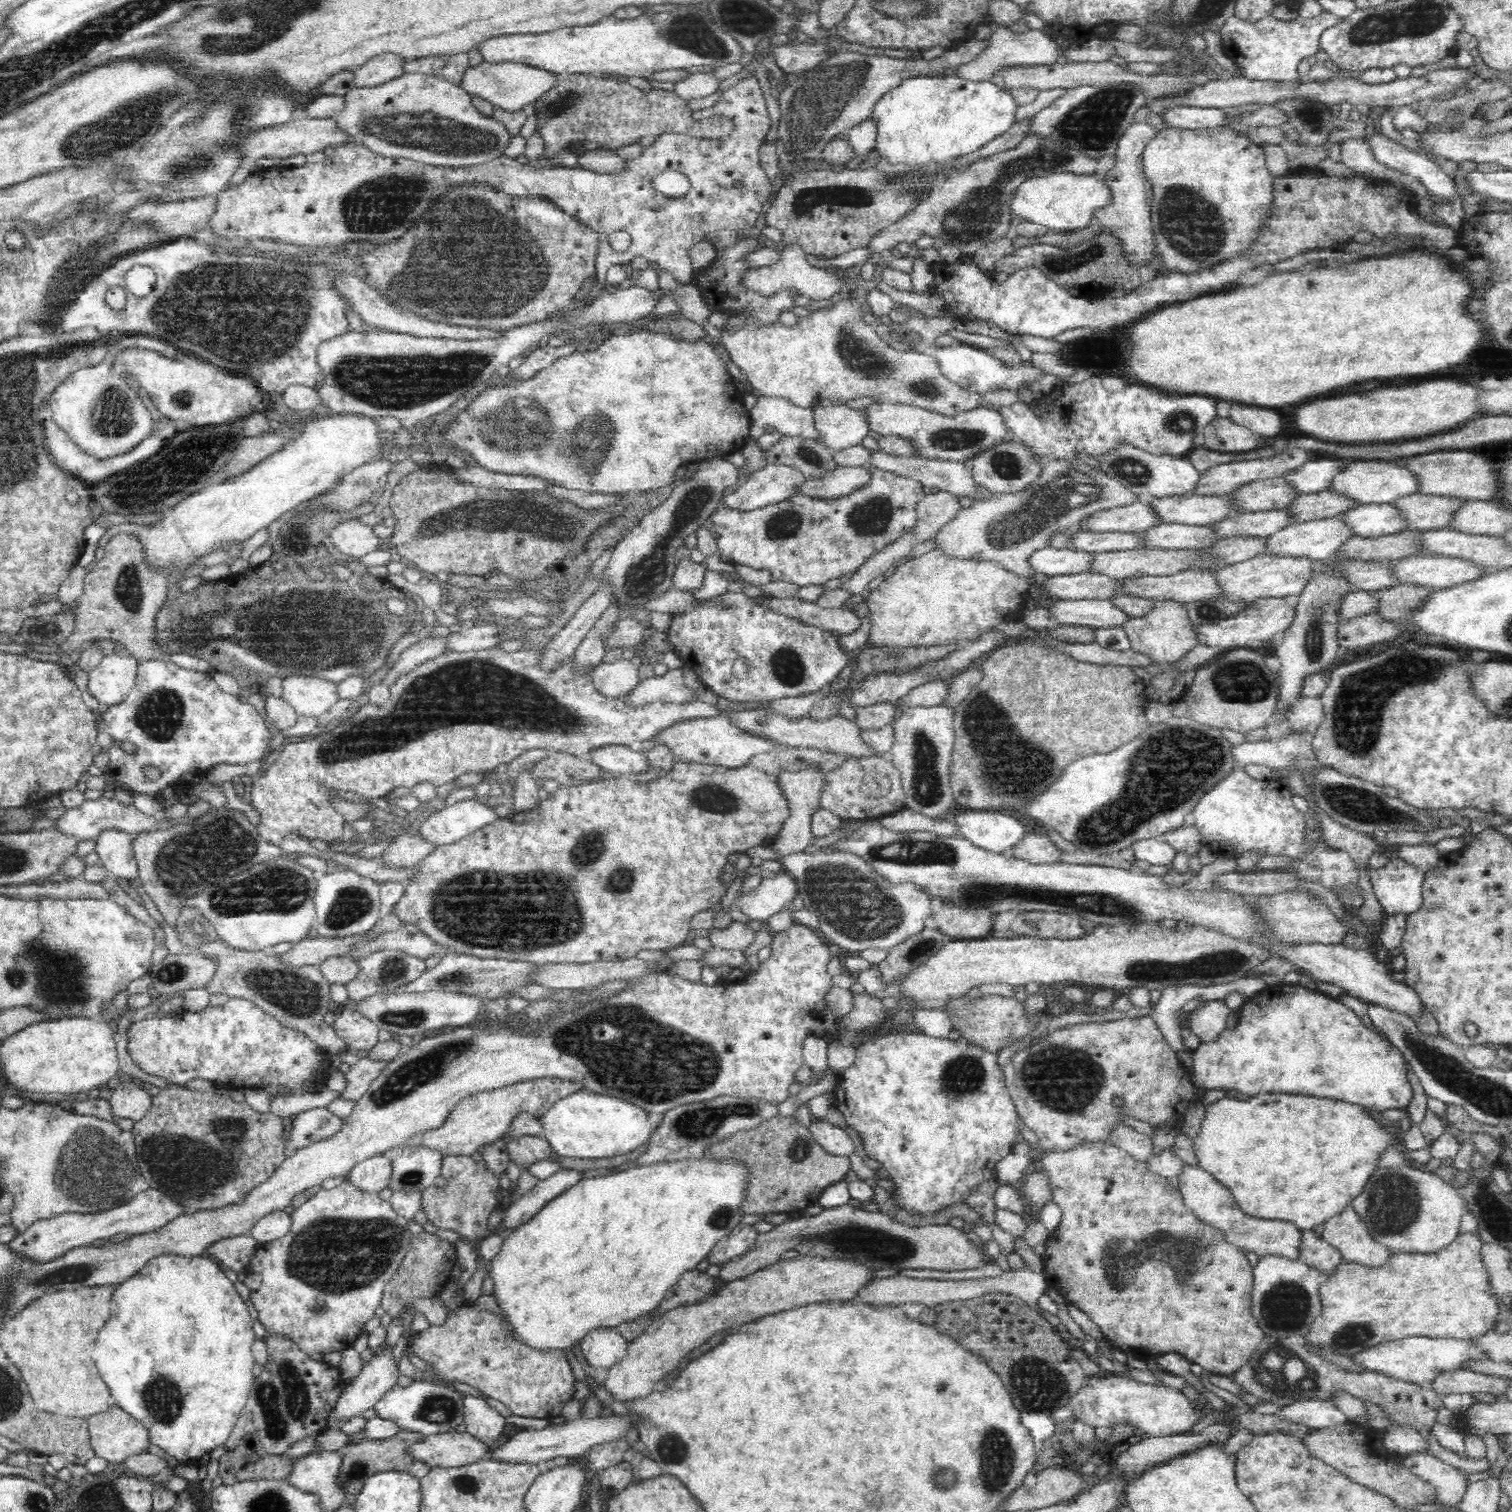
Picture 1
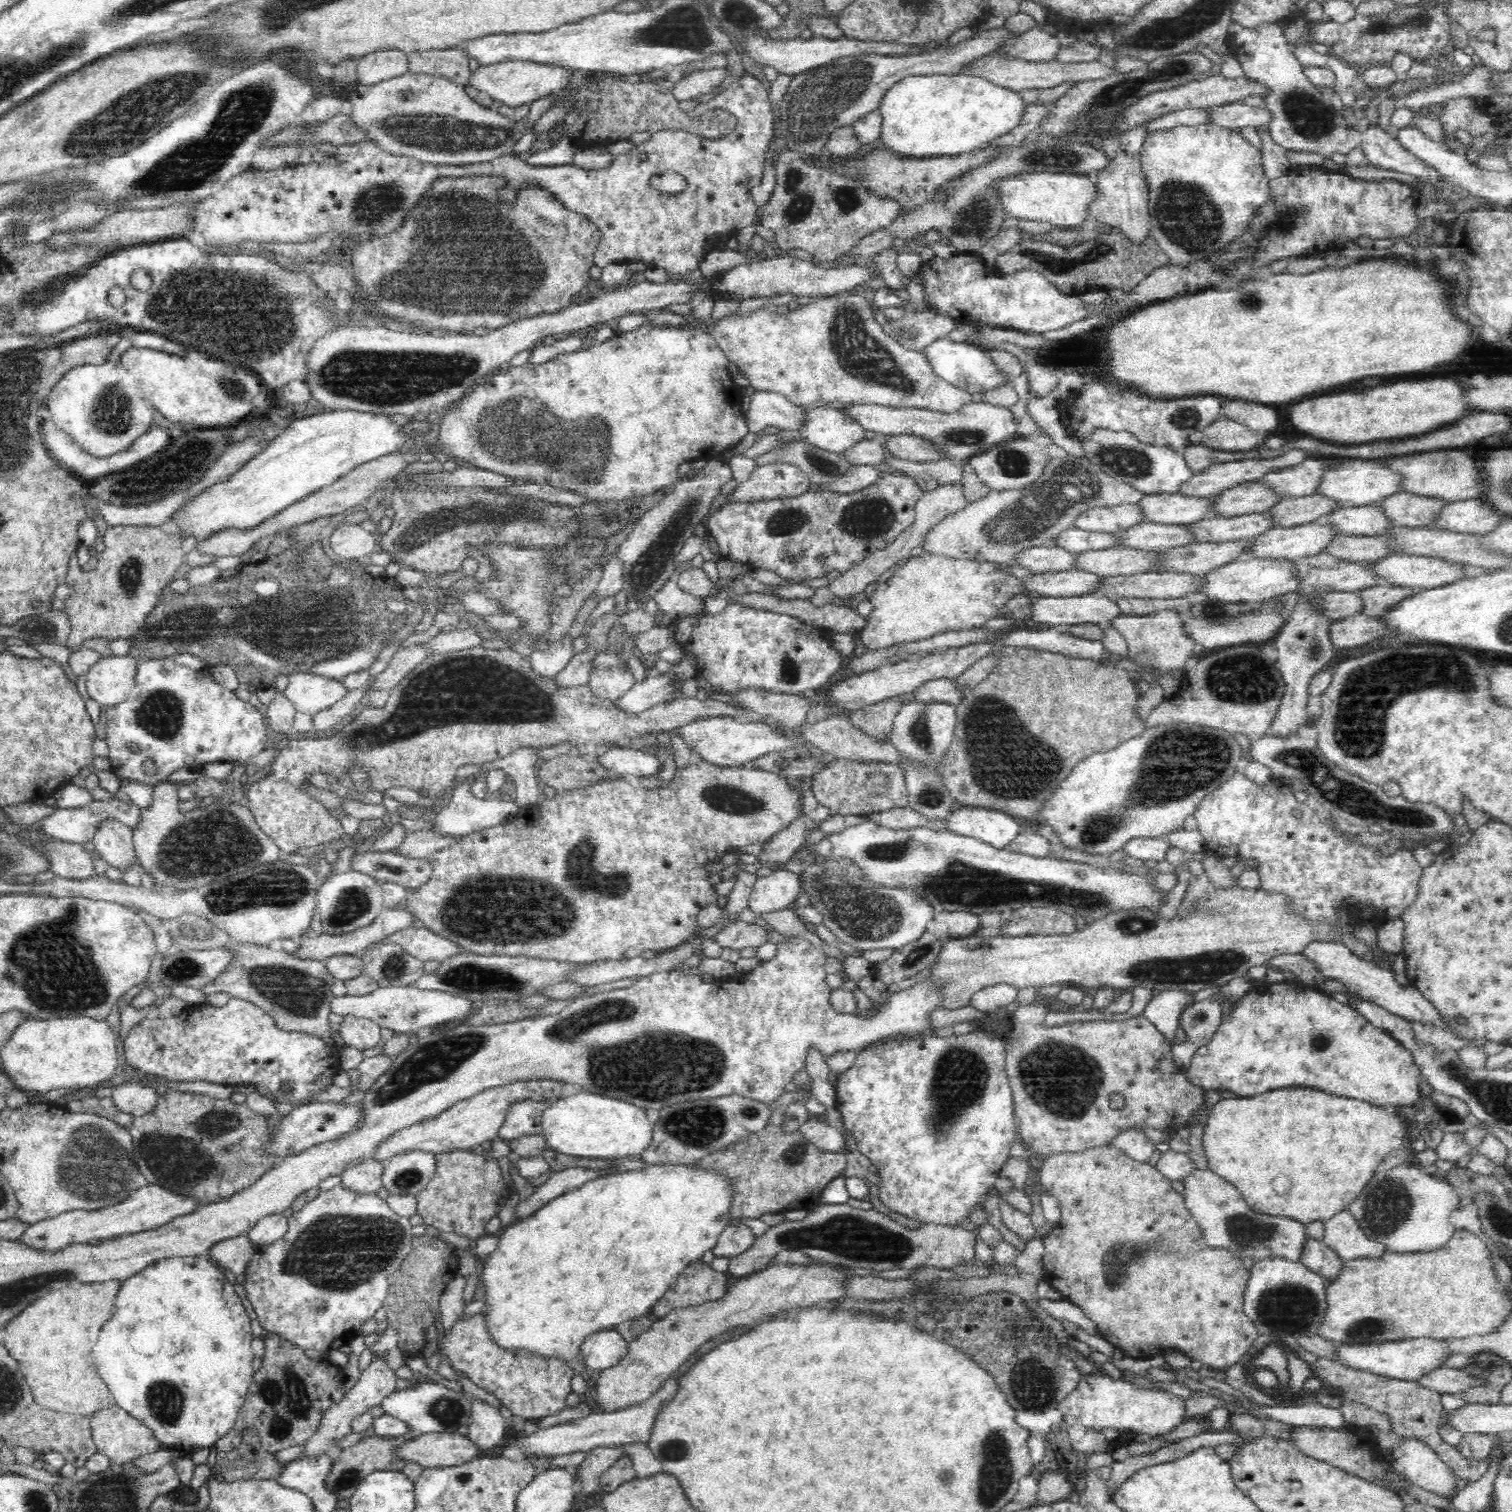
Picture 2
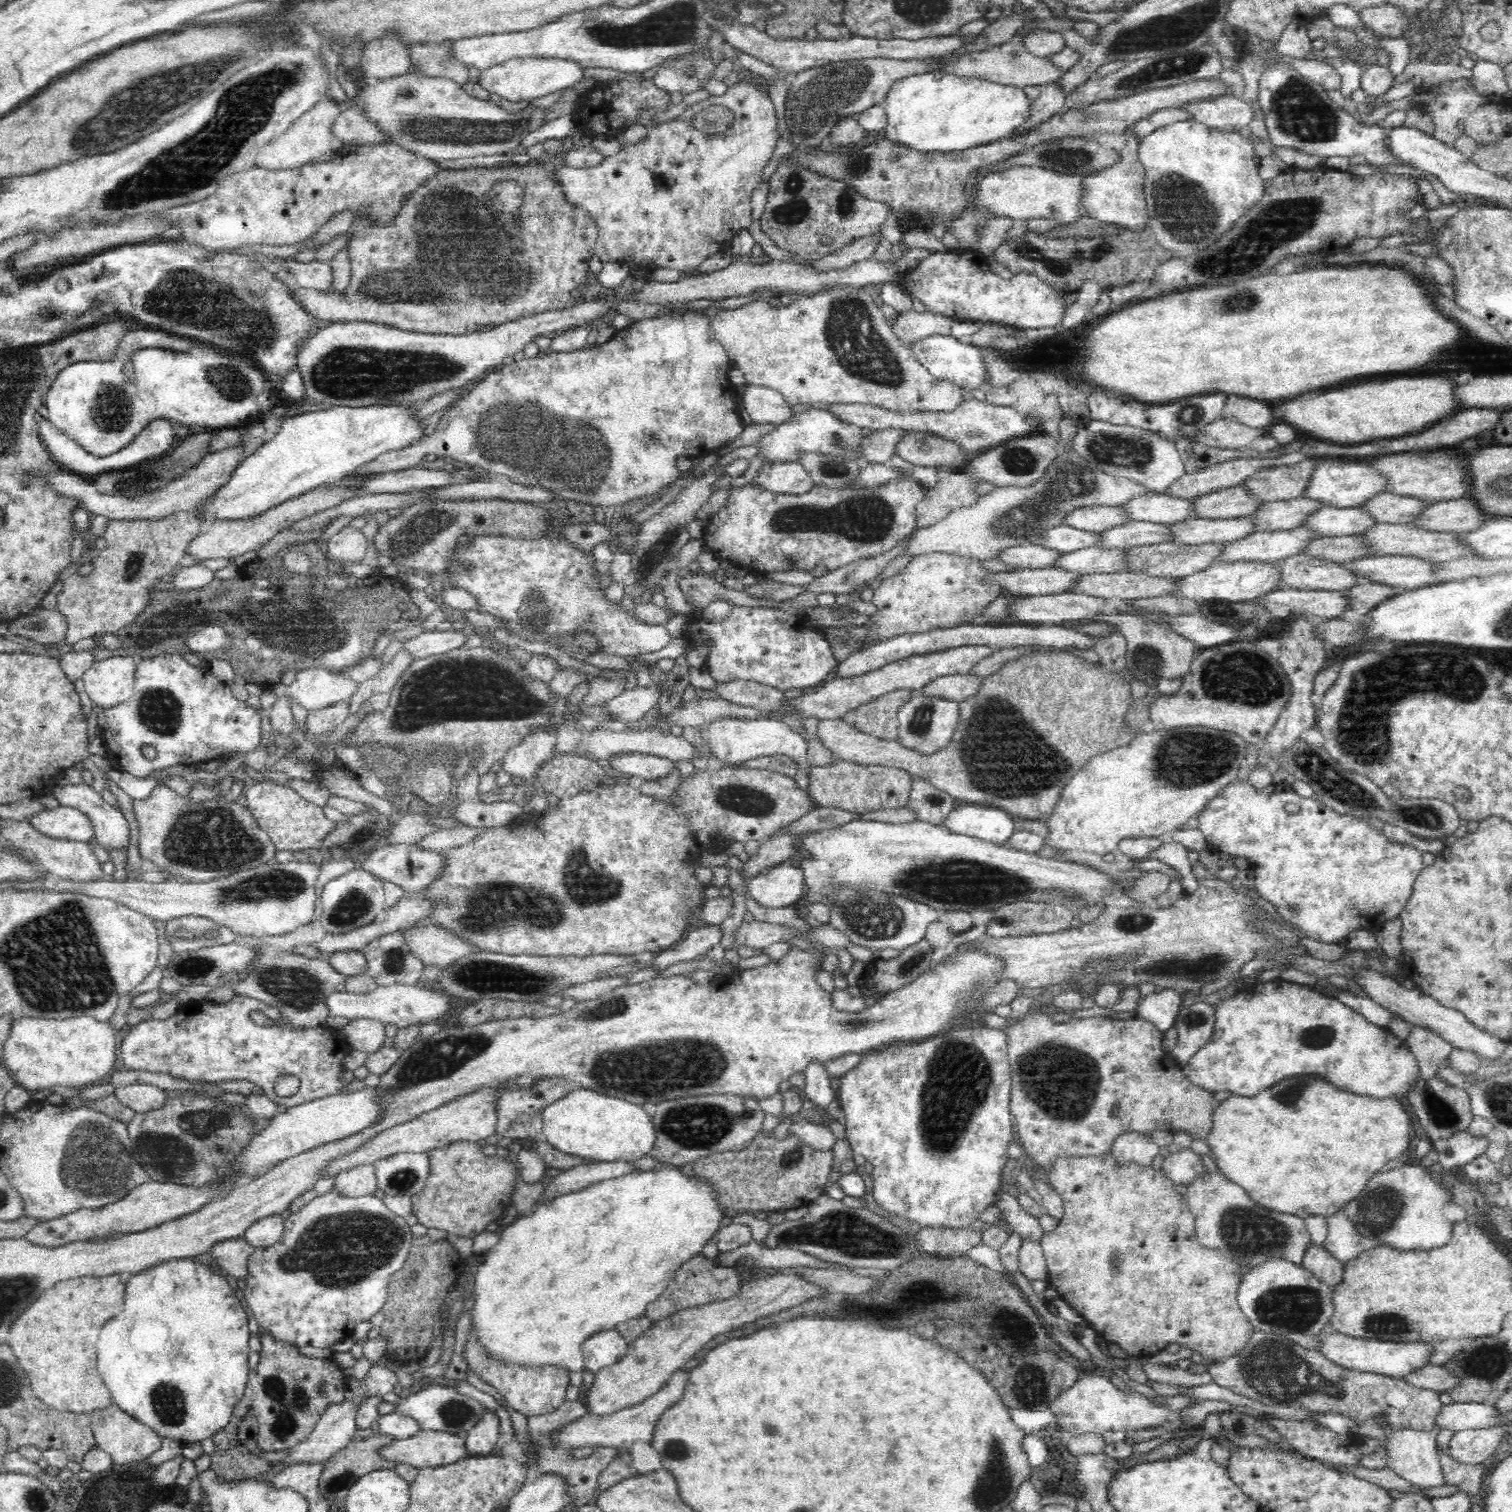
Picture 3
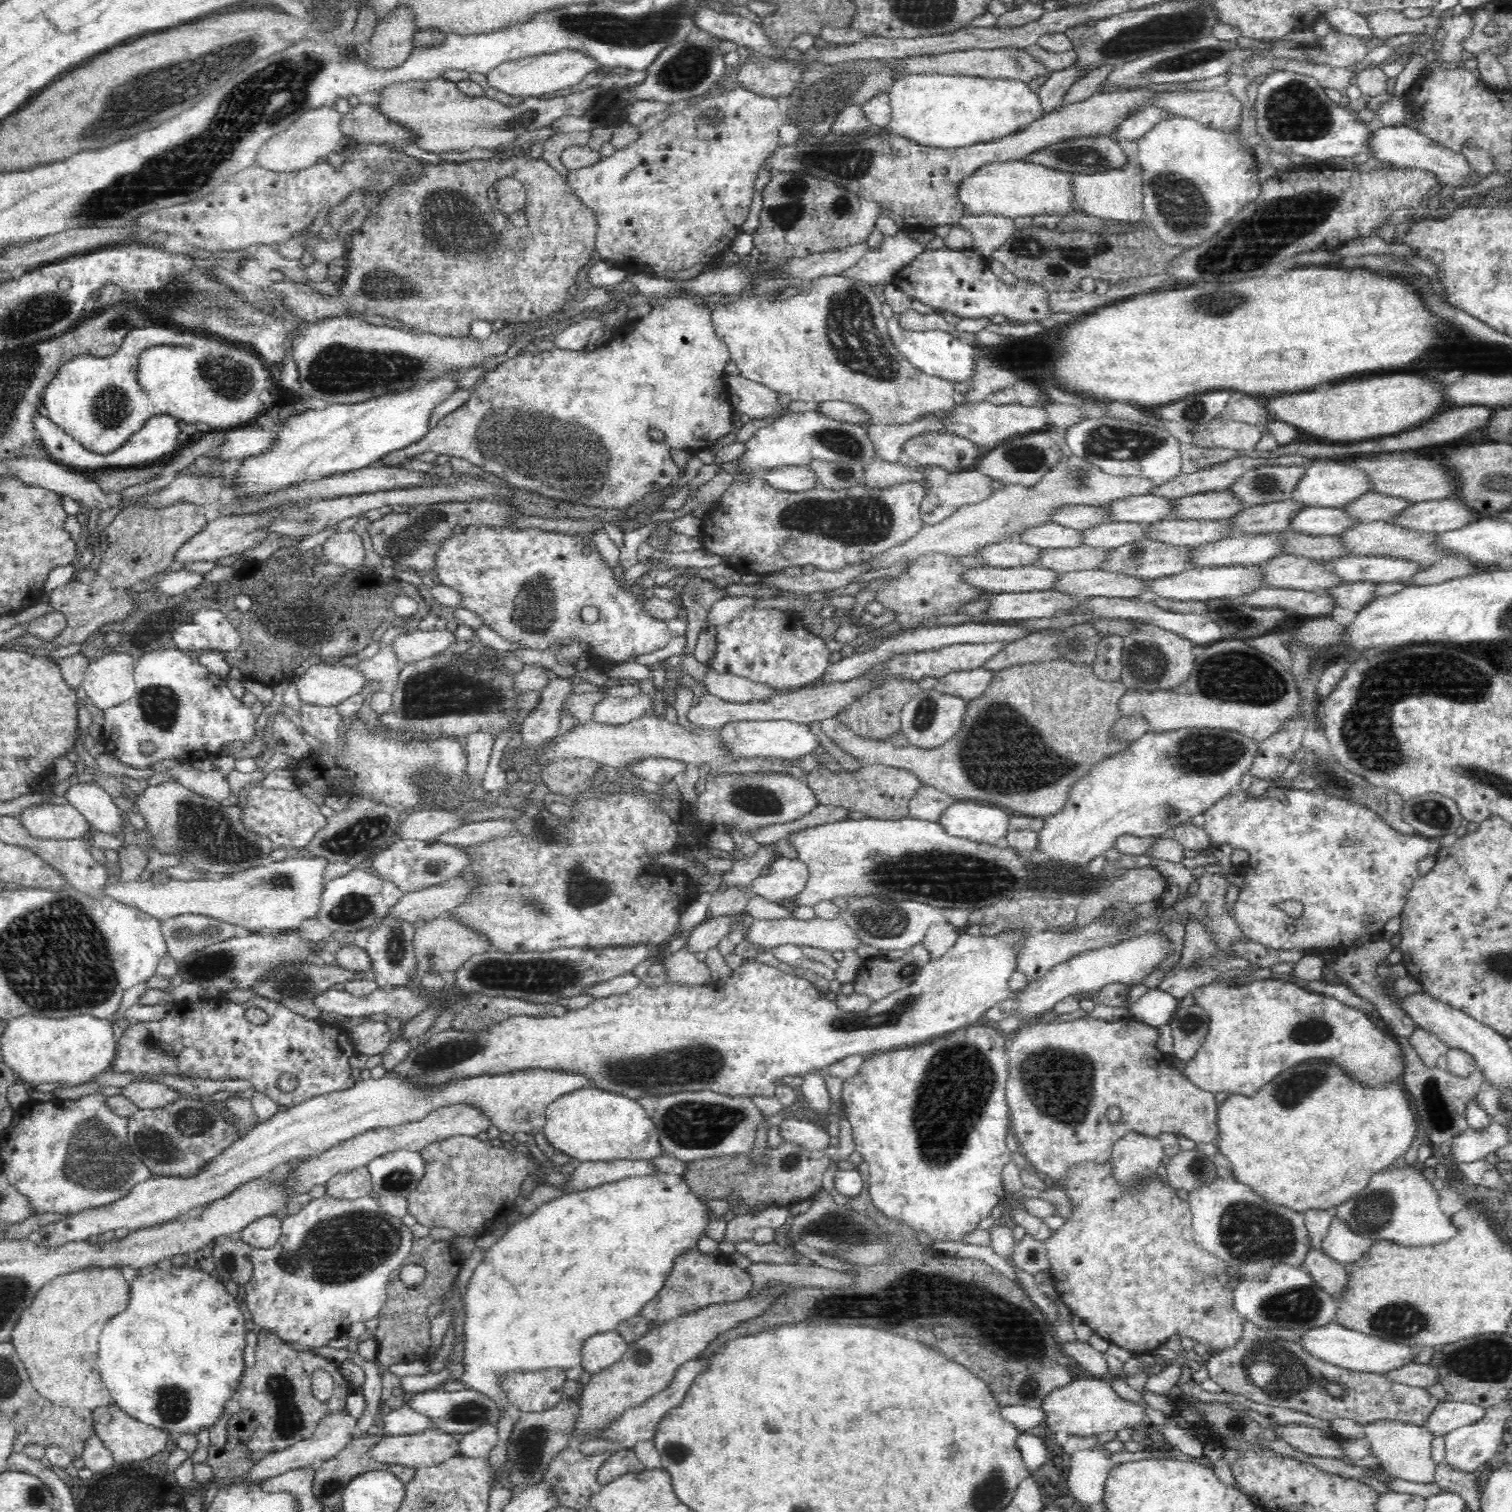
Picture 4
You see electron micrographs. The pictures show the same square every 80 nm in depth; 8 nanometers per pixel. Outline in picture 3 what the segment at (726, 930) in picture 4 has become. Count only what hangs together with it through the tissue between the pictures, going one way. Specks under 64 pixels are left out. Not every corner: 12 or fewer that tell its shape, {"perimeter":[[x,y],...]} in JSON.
{"perimeter":[[701,924],[680,944],[654,954],[663,971],[705,954],[723,937],[720,925]]}

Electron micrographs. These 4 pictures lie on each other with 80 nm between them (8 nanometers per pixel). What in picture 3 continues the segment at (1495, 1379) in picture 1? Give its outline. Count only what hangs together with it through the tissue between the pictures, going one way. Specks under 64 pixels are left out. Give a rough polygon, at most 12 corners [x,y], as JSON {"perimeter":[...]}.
{"perimeter":[[1443,1365],[1421,1366],[1401,1376],[1412,1386],[1443,1392],[1459,1380]]}

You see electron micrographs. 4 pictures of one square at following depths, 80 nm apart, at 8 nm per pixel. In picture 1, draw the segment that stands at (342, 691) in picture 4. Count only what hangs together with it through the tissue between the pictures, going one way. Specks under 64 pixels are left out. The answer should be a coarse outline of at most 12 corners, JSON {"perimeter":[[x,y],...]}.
{"perimeter":[[291,676],[282,699],[302,716],[320,716],[340,699],[336,683]]}

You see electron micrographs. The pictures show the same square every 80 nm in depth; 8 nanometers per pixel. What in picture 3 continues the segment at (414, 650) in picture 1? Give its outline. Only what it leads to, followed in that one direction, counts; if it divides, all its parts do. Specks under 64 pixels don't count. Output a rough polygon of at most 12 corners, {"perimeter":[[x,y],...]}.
{"perimeter":[[403,650],[376,677],[361,682],[349,698],[356,714],[372,695],[390,692],[399,676],[414,662]]}

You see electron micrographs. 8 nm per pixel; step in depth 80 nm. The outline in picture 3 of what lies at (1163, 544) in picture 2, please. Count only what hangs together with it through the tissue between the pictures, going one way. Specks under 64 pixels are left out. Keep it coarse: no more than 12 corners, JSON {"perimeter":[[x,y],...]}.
{"perimeter":[[1131,520],[1099,532],[1112,549],[1174,542],[1166,524]]}

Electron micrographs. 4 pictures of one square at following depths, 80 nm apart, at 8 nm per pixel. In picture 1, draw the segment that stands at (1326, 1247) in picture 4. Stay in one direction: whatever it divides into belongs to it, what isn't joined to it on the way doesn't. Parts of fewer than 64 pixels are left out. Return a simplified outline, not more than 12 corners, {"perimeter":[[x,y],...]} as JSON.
{"perimeter":[[1352,1205],[1323,1224],[1344,1262],[1384,1266],[1374,1240]]}

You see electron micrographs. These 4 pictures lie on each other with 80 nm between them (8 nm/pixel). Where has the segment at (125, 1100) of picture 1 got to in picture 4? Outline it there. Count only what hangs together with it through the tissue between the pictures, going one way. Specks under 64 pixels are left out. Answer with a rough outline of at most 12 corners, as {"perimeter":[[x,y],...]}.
{"perimeter":[[131,1082],[122,1094],[139,1109],[162,1108],[185,1096],[166,1084]]}

